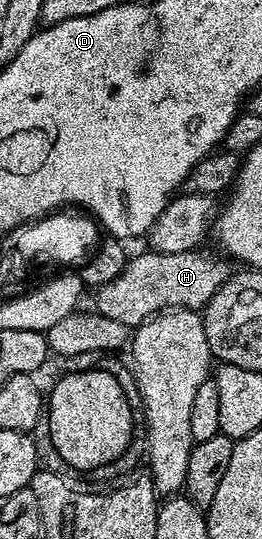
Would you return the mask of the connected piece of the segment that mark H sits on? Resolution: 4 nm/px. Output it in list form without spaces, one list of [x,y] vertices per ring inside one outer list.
[[[143,250],[140,256],[132,255],[128,259],[125,270],[121,270],[121,274],[117,274],[117,278],[113,278],[113,282],[94,289],[94,311],[105,318],[113,318],[113,322],[138,326],[150,320],[152,316],[158,316],[159,313],[168,310],[177,308],[202,310],[207,307],[213,294],[217,294],[217,290],[225,283],[228,276],[232,275],[233,268],[230,268],[232,265],[226,259],[223,260],[218,260],[215,256],[206,256],[203,250],[186,252],[185,254],[161,254],[160,252]]]

